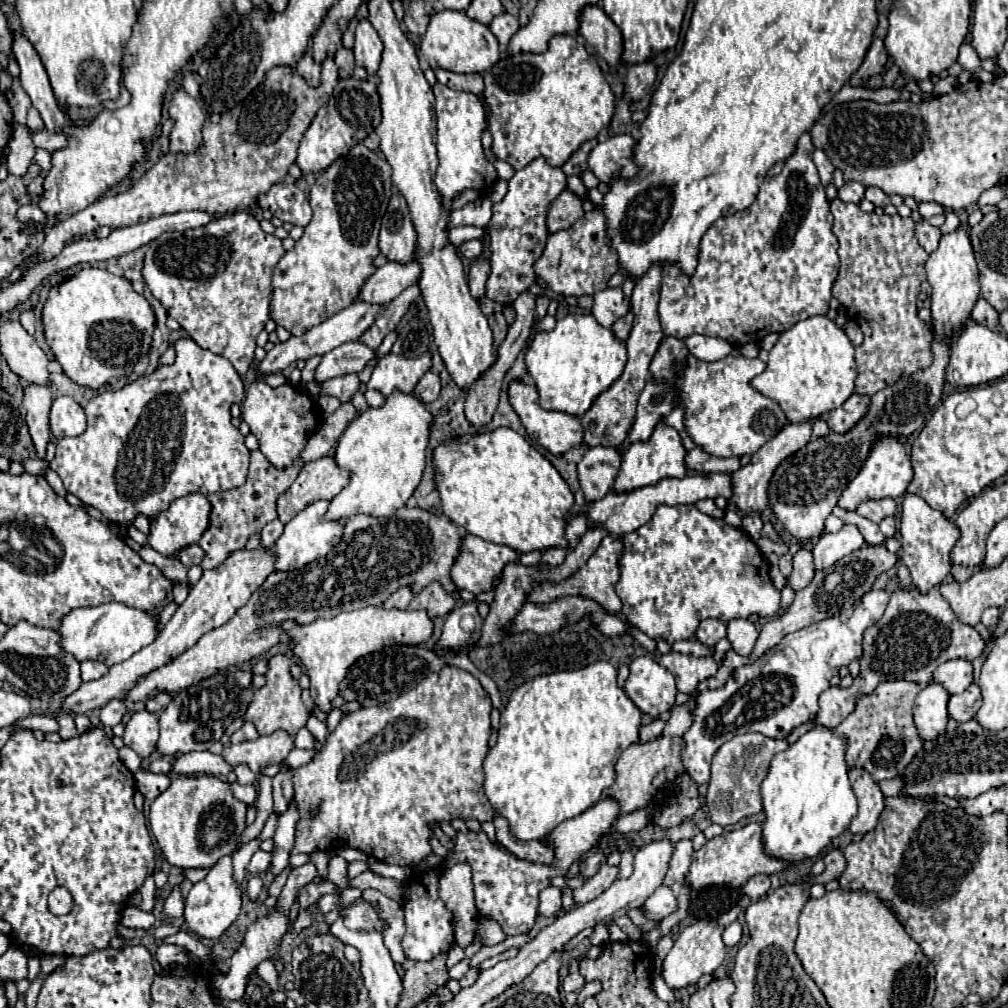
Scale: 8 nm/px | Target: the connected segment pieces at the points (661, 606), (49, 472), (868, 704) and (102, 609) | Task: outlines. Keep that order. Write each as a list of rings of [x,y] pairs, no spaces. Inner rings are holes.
[[[658,506],[648,524],[624,534],[622,540],[624,554],[620,558],[620,580],[616,584],[616,592],[624,604],[622,614],[654,640],[664,640],[668,644],[688,640],[706,618],[728,624],[732,618],[748,618],[750,614],[762,618],[778,616],[780,590],[772,586],[768,564],[756,544],[744,530],[732,528],[724,520],[714,520],[696,506]]]
[[[50,466],[44,470],[44,476],[46,476],[48,484],[54,488],[54,492],[56,492],[56,494],[60,494],[60,496],[64,496],[64,494],[66,494],[66,492],[64,492],[64,486],[62,486],[62,480],[58,478],[58,474],[56,474]]]
[[[892,680],[882,682],[872,694],[856,702],[854,712],[838,728],[834,728],[834,734],[844,734],[844,738],[848,740],[848,768],[862,766],[864,770],[868,770],[872,780],[878,782],[898,776],[912,762],[914,754],[922,748],[922,740],[912,720],[912,706],[918,692],[920,686],[916,682]]]
[[[118,602],[100,604],[94,608],[84,606],[70,610],[60,618],[60,646],[64,646],[64,650],[70,652],[78,662],[96,660],[106,666],[114,666],[128,660],[132,654],[136,654],[156,638],[156,622],[158,618],[154,618],[150,612],[128,608]]]

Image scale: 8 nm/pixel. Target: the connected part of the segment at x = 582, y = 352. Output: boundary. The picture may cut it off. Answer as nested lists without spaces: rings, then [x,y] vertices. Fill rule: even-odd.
[[[568,314],[556,322],[552,332],[540,330],[528,338],[524,362],[536,384],[540,406],[580,418],[596,396],[620,378],[626,366],[626,346],[610,328],[600,326],[592,314]]]

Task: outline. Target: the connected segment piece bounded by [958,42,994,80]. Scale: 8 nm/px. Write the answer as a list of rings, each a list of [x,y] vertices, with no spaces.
[[[964,42],[964,44],[962,44],[960,56],[958,56],[958,64],[960,64],[964,70],[968,70],[968,72],[972,72],[974,76],[978,76],[980,80],[992,80],[992,78],[994,78],[990,72],[984,72],[984,70],[982,70],[980,58],[978,58],[978,54],[976,54],[976,50],[972,48],[970,42]]]

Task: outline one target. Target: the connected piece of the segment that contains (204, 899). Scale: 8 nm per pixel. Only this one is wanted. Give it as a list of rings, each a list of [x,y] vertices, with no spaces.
[[[232,856],[222,858],[216,866],[212,866],[210,874],[196,882],[188,896],[186,896],[186,910],[184,910],[184,920],[186,926],[192,934],[196,934],[198,938],[220,938],[220,934],[236,920],[236,916],[240,914],[240,906],[242,906],[242,890],[240,886],[236,886],[234,878],[232,878]]]

